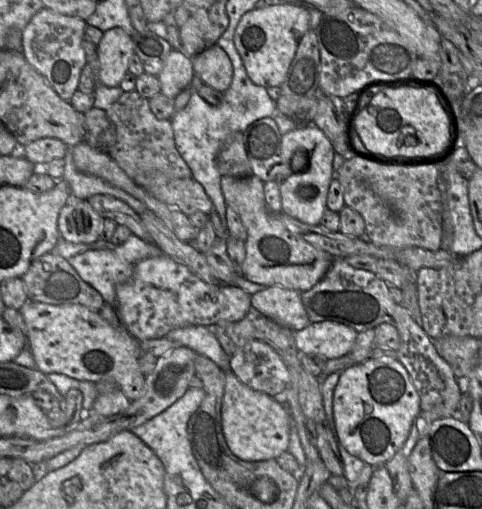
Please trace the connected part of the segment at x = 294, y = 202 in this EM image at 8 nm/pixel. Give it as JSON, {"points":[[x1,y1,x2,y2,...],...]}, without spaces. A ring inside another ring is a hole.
{"points":[[313,124,300,125,281,136,281,175,274,180,280,187,281,212,308,225,319,225,327,208,327,194,334,178,332,168,335,151,326,135],[298,151,307,154,307,165,300,172,291,169,291,159]]}

